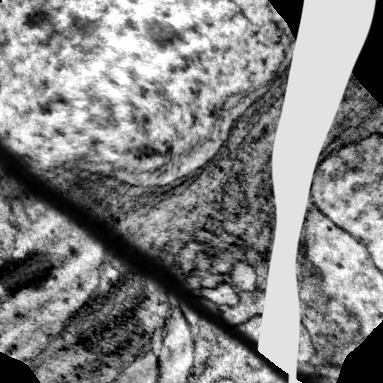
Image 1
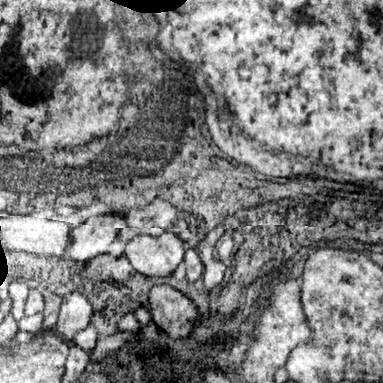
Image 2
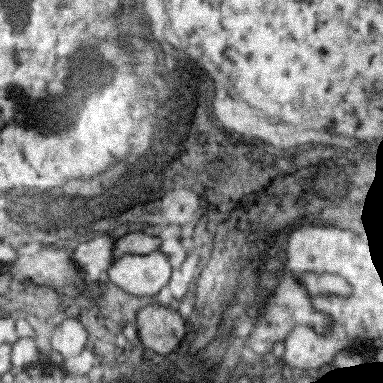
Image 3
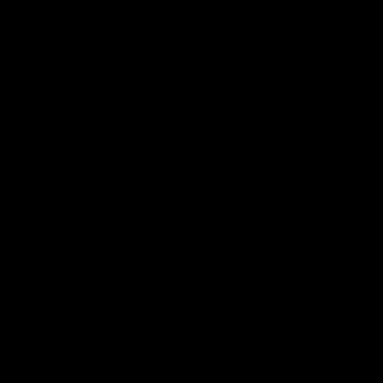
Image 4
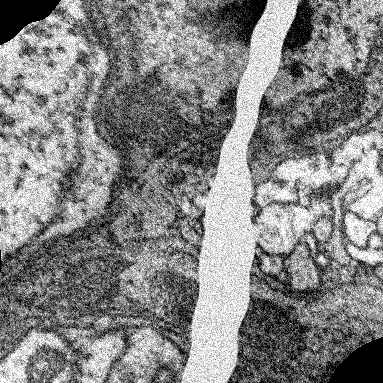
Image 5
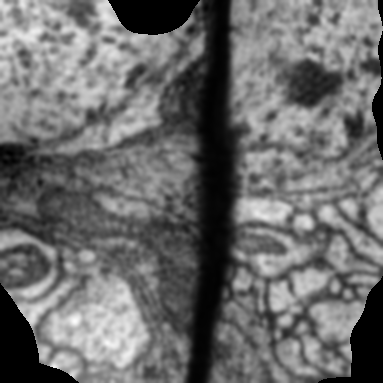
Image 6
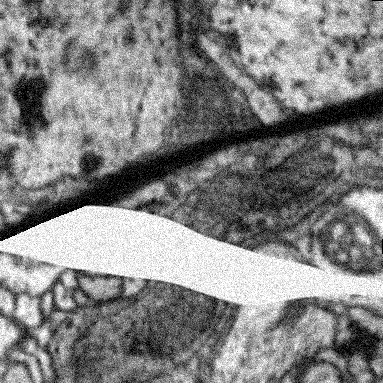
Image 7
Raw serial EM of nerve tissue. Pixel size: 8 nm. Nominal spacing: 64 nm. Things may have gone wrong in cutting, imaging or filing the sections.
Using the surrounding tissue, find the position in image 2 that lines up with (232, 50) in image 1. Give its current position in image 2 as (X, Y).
(353, 131)

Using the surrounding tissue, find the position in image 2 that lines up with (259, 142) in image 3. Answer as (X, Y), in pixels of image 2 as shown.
(251, 162)

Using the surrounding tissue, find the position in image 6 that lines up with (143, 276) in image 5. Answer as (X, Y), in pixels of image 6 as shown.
(152, 234)

